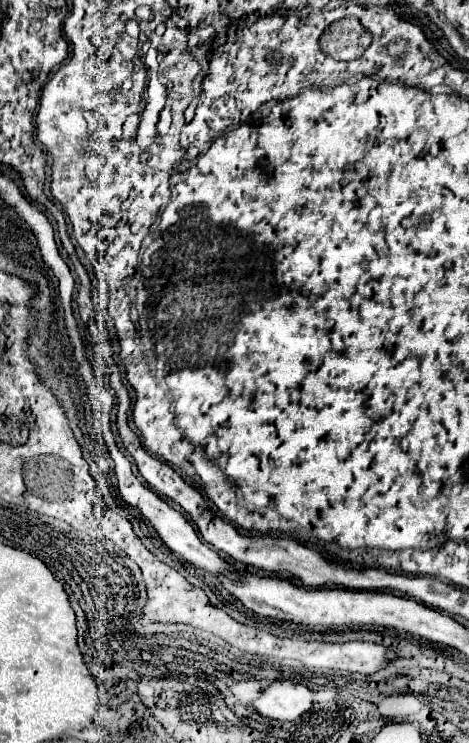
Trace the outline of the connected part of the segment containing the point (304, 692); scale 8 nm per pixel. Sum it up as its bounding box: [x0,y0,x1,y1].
[252,679,312,720]

